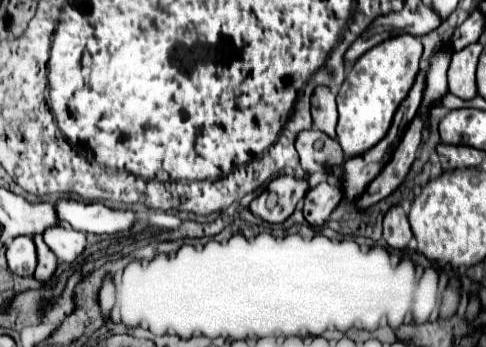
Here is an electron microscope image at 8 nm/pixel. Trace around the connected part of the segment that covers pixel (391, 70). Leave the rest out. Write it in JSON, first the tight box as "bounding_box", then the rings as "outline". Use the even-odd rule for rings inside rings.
{"bounding_box":[336,34,422,158],"outline":[[[400,34],[374,46],[354,62],[336,96],[338,104],[336,136],[346,158],[364,154],[386,136],[400,102],[406,98],[408,90],[416,80],[420,56],[422,56],[420,38]]]}

